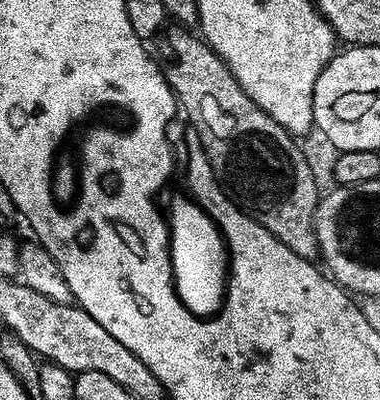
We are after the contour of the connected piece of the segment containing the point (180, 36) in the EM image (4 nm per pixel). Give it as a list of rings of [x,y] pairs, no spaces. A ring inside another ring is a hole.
[[[174,23],[165,30],[165,37],[174,56],[170,69],[165,70],[166,82],[181,112],[186,112],[189,128],[200,139],[219,185],[242,212],[276,235],[284,247],[296,251],[305,261],[314,261],[318,257],[314,212],[320,192],[314,169],[298,146],[301,144],[272,115],[248,99],[230,68],[197,32]]]

